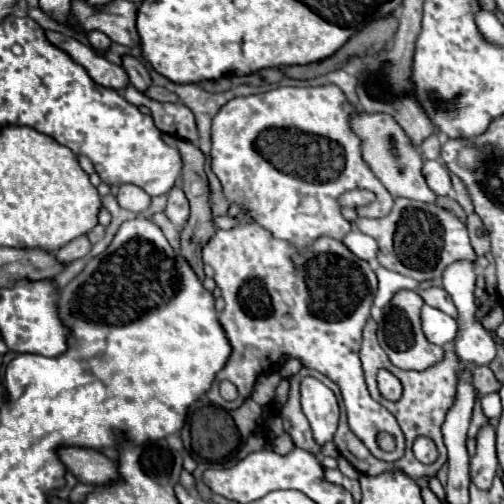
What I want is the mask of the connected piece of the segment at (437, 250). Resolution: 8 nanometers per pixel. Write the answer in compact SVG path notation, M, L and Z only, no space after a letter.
M394 198L394 206L388 216L376 220L356 218L354 224L360 232L372 236L378 242L378 260L384 268L410 276L418 282L442 276L444 268L454 260L466 258L476 264L476 254L470 246L466 224L436 204Z

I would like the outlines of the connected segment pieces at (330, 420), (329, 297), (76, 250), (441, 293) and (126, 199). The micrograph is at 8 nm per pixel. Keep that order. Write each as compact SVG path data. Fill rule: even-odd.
M306 376L300 384L300 400L304 402L304 412L312 426L314 440L318 444L332 440L338 426L338 402L332 390L320 380Z
M240 224L232 230L218 230L210 242L202 250L204 264L214 268L216 286L220 286L222 298L226 302L224 310L220 312L220 324L232 344L232 356L228 364L216 374L212 388L206 392L210 402L222 406L226 410L240 408L252 392L254 382L266 370L274 370L284 358L300 358L306 368L318 370L320 374L328 376L334 384L338 384L344 406L348 412L350 430L366 444L366 448L380 460L394 462L404 454L404 434L396 422L396 418L376 400L372 400L364 376L362 376L362 362L358 356L358 348L362 344L362 328L370 316L372 298L378 288L378 280L374 270L366 260L354 256L340 240L330 236L320 236L314 244L306 248L294 248L294 244L286 244L286 240L278 240L266 232L260 224ZM222 380L230 380L238 388L238 398L234 402L226 402L218 394L218 384ZM380 432L388 432L396 440L396 448L392 452L384 452L378 446Z
M84 234L84 236L78 236L78 238L74 238L70 244L66 244L64 248L60 248L58 252L56 252L56 258L60 260L60 262L72 262L72 260L76 260L76 258L82 258L82 256L86 256L88 252L90 252L90 248L92 248L92 244L90 244L90 240L88 240L88 236Z
M430 286L430 288L422 290L420 296L422 296L422 300L424 300L428 306L434 306L434 308L450 314L450 316L456 316L456 308L454 308L454 304L452 304L452 300L450 300L450 296L446 294L444 288Z
M124 184L124 186L120 186L120 192L118 192L118 204L126 210L142 208L142 212L144 212L150 206L150 196L134 184Z

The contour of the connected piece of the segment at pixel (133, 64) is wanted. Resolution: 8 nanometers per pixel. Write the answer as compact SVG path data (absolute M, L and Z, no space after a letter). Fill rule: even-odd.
M124 56L122 66L124 66L124 70L128 72L130 82L132 82L132 86L134 86L136 90L146 92L146 88L150 88L152 80L150 80L150 74L148 74L148 70L146 70L146 66L144 66L144 62L142 62L140 58Z

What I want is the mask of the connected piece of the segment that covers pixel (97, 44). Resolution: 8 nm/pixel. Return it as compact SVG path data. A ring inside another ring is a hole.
M92 30L92 32L88 32L86 34L86 38L88 38L88 42L98 50L98 52L102 52L102 50L106 50L110 44L112 44L112 40L104 34L104 32L98 32L98 30Z

